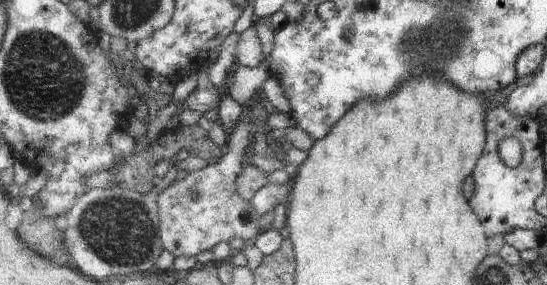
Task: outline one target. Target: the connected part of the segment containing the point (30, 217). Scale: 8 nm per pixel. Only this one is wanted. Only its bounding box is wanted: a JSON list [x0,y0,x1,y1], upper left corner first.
[17,198,73,266]

